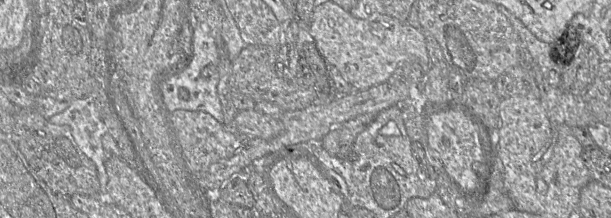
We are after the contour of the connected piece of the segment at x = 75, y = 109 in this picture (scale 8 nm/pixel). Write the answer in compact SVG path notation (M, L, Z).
M92 96L74 99L64 111L48 120L55 125L70 127L77 145L96 166L101 197L104 198L108 175L105 168L107 153L102 145L102 137L108 132L108 128L102 121Z

